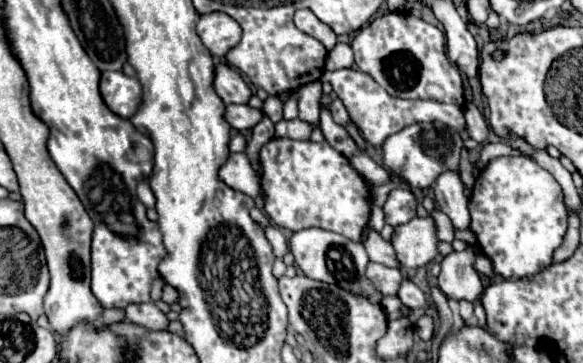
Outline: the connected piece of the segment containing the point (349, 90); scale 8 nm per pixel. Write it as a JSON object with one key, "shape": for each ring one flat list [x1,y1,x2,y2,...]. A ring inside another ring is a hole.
{"shape":[[352,68,334,70,334,72,326,70,320,80,332,84,332,90,344,102,352,122,362,132,364,140,370,142,376,150,380,150,382,142,390,134,396,134,398,130,406,128,406,126,410,126,414,122,434,122,434,120,440,120,442,124,446,124,448,128,452,128,456,132,464,130,464,126,466,126,464,112,462,112,460,106,444,104,444,102,436,102,436,100,402,100,402,98,394,98,382,86,378,86,368,74,364,74,360,70,352,70]]}

